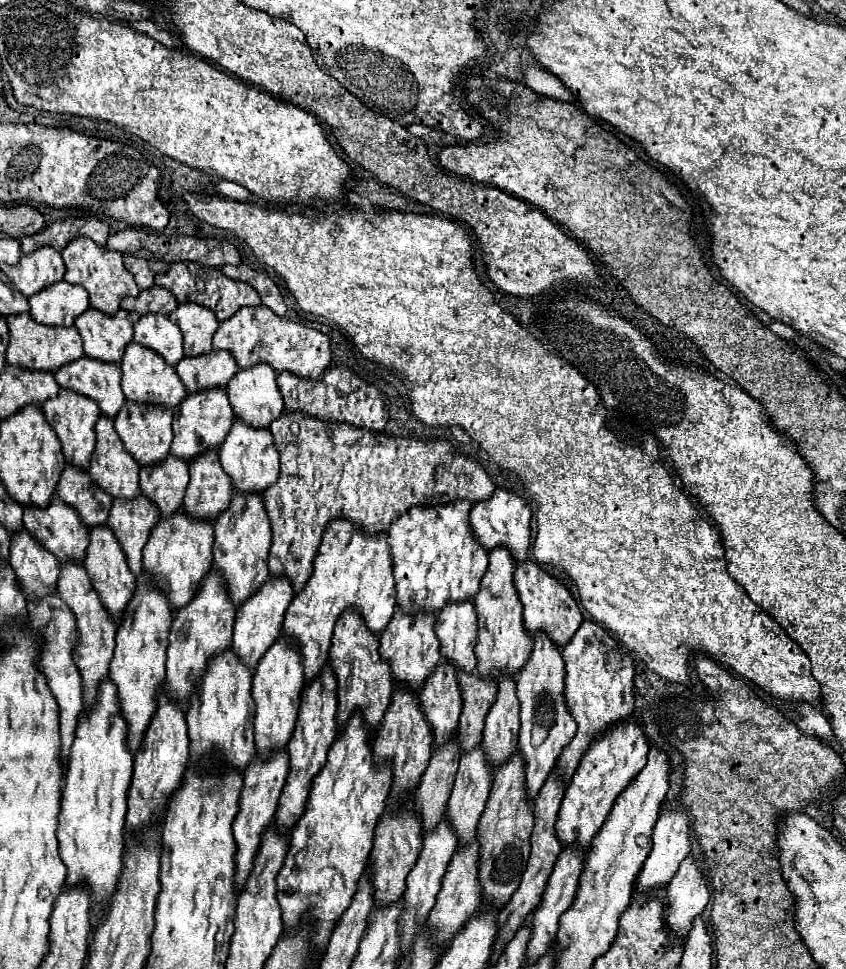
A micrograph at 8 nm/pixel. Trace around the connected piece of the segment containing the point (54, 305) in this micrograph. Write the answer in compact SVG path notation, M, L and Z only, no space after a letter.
M59 281L59 285L51 285L51 289L43 289L43 293L35 293L27 301L37 323L71 327L75 317L89 307L89 293L81 285Z

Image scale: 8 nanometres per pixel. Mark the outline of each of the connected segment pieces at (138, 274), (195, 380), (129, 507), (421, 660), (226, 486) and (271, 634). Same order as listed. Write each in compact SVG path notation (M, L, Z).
M123 255L125 259L125 267L133 273L139 289L147 289L153 285L153 277L157 273L163 273L169 269L167 263L163 261L149 261L149 259L141 259L141 257L129 257L129 255Z
M225 349L197 357L183 357L175 367L189 393L197 393L209 387L225 387L237 369L239 367L235 365L235 357L231 357Z
M139 495L135 501L113 501L107 525L111 525L115 537L119 539L133 575L139 575L139 571L143 569L141 549L147 543L149 533L159 517L161 513L155 503L151 503L143 495Z
M395 609L391 621L381 631L381 647L379 653L391 661L393 681L407 681L413 691L419 691L431 669L441 659L441 643L435 635L435 613L419 613L419 617L401 617L399 609Z
M209 449L189 461L191 481L183 499L183 509L191 517L213 519L223 509L227 509L233 485L231 477L223 471L219 463L217 449Z
M273 575L267 579L267 583L263 583L249 599L245 599L237 607L235 629L233 629L233 651L251 669L257 665L257 661L263 657L263 653L273 645L273 641L277 641L277 637L281 637L283 617L285 617L289 601L295 595L293 585L289 585L289 581L291 579L285 575Z

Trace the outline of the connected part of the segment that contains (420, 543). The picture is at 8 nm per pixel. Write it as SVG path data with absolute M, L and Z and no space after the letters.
M459 499L443 505L415 505L397 517L389 527L389 545L397 587L397 605L405 613L419 609L439 611L443 605L473 599L479 581L489 565L489 553L473 535L469 523L471 503Z

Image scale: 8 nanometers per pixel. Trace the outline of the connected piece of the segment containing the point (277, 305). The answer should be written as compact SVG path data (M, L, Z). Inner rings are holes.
M223 265L221 271L227 277L233 277L235 281L245 281L251 287L255 287L263 305L267 305L277 315L285 315L287 307L283 303L283 295L281 295L281 291L277 289L277 285L273 283L273 279L269 275L265 275L261 271L255 271L247 265L237 265L237 267L235 265Z

